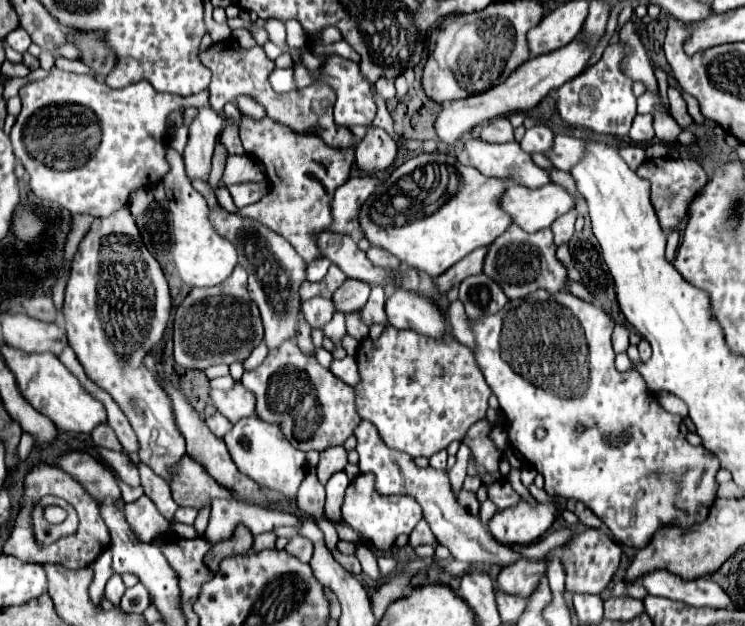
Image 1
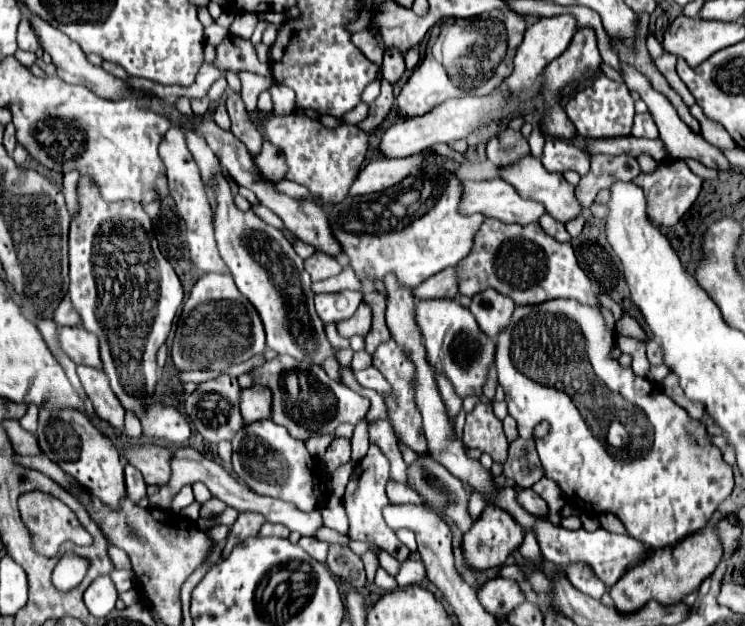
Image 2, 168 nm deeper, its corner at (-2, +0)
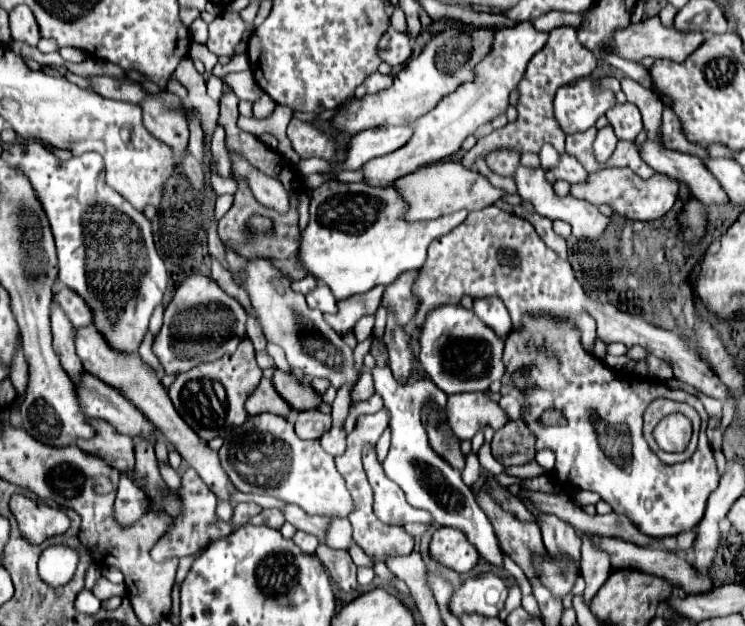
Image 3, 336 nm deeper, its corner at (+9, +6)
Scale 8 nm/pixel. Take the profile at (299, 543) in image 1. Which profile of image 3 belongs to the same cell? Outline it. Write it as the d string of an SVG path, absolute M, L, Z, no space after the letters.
M298 531L298 533L292 537L292 541L294 541L304 553L310 553L310 555L314 555L314 551L316 551L316 547L318 547L318 539L316 539L314 535L304 533L304 531Z

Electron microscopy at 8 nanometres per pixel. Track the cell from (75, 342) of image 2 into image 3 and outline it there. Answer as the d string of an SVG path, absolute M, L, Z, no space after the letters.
M94 325L90 327L82 327L76 331L76 353L84 365L84 369L90 375L96 375L98 379L102 379L104 383L116 387L118 391L122 391L122 395L134 403L134 407L138 407L146 419L152 419L154 427L164 435L164 439L182 455L182 459L200 475L200 479L210 487L210 491L220 499L220 501L230 501L232 497L232 483L228 479L228 475L224 473L218 453L212 451L208 447L206 441L202 441L186 423L184 419L176 413L166 389L160 383L160 377L156 375L156 371L142 361L142 357L138 353L124 353L124 351L116 351L112 349L106 339L100 335L100 331L96 331Z

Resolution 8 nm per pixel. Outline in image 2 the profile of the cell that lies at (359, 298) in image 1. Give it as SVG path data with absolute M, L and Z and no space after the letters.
M351 267L343 269L339 275L327 279L327 281L321 281L321 283L313 285L315 293L335 293L335 291L343 291L343 289L363 291L363 281L357 279L357 275L355 275L355 271Z

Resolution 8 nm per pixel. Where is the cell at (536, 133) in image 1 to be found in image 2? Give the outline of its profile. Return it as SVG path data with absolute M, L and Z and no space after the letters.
M549 137L543 147L543 153L541 153L541 163L545 169L557 171L557 173L563 173L567 169L577 171L579 175L589 173L587 157L583 157L583 151L567 139Z

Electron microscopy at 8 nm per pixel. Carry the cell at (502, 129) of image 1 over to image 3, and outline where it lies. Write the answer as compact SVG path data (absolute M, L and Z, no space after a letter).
M496 151L490 157L486 157L488 167L498 173L498 175L506 175L512 177L520 165L520 153L516 151Z

